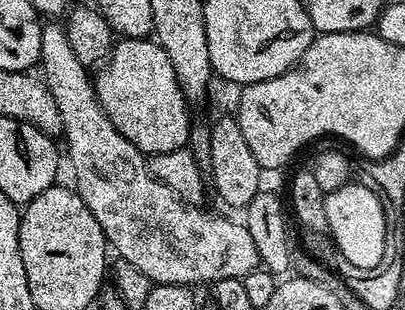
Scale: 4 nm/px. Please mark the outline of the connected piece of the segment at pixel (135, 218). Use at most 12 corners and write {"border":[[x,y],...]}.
{"border":[[60,22],[39,67],[74,188],[154,284],[258,270],[244,222],[149,172]]}

